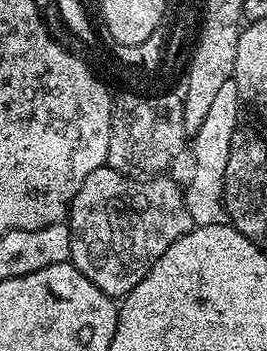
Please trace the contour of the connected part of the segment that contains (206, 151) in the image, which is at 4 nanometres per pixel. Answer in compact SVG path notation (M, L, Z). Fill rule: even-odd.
M235 79L222 82L218 94L214 97L210 111L202 122L202 130L190 140L190 156L192 152L192 177L184 188L184 205L190 210L190 218L197 228L214 226L227 221L224 209L224 179L226 178L226 162L230 162L230 142L237 128L241 127L240 108L242 101L238 94Z

